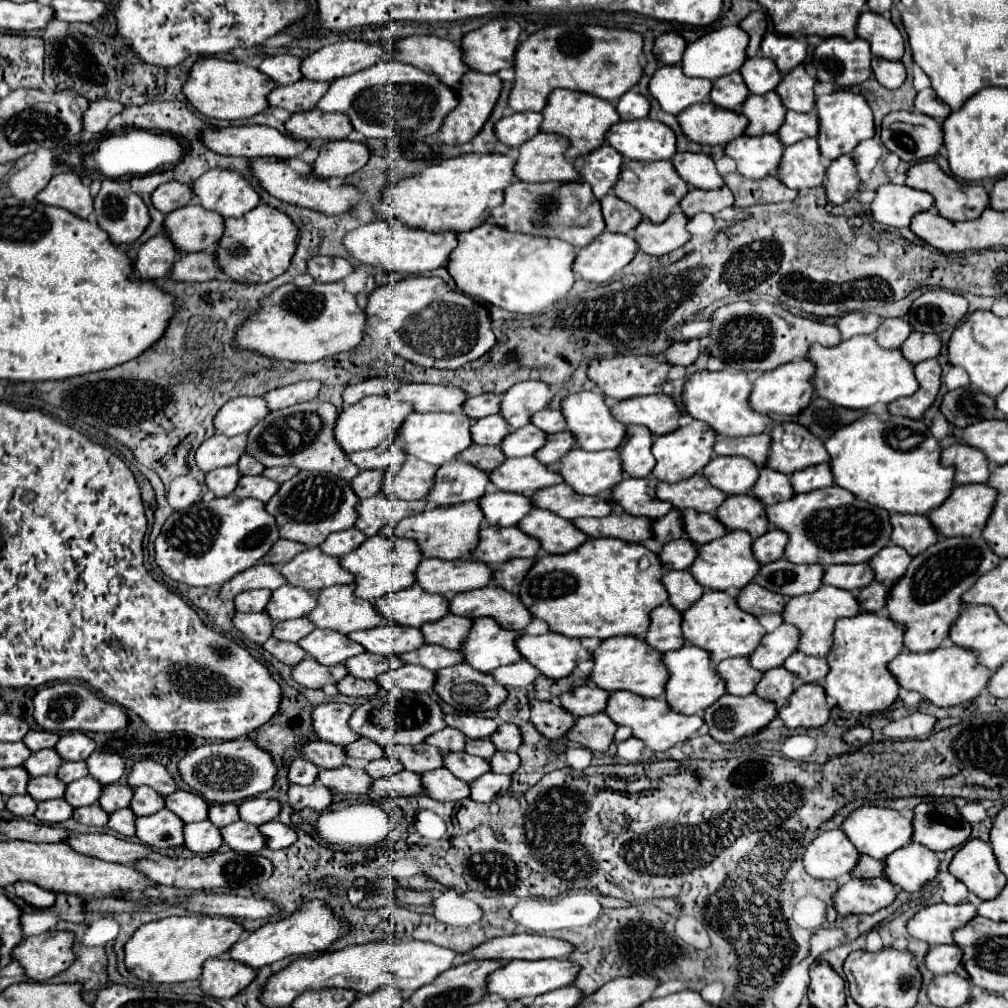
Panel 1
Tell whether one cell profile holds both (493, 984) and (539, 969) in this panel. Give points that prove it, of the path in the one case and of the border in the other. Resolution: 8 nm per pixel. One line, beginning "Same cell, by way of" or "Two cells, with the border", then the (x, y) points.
Same cell, by way of (516, 975)

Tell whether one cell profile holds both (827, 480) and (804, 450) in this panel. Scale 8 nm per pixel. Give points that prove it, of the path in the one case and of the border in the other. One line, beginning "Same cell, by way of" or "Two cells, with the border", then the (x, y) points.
Two cells, with the border (789, 475), (792, 474), (792, 472), (797, 472), (798, 470), (809, 468), (810, 466), (816, 464), (823, 464), (824, 462), (830, 463)

